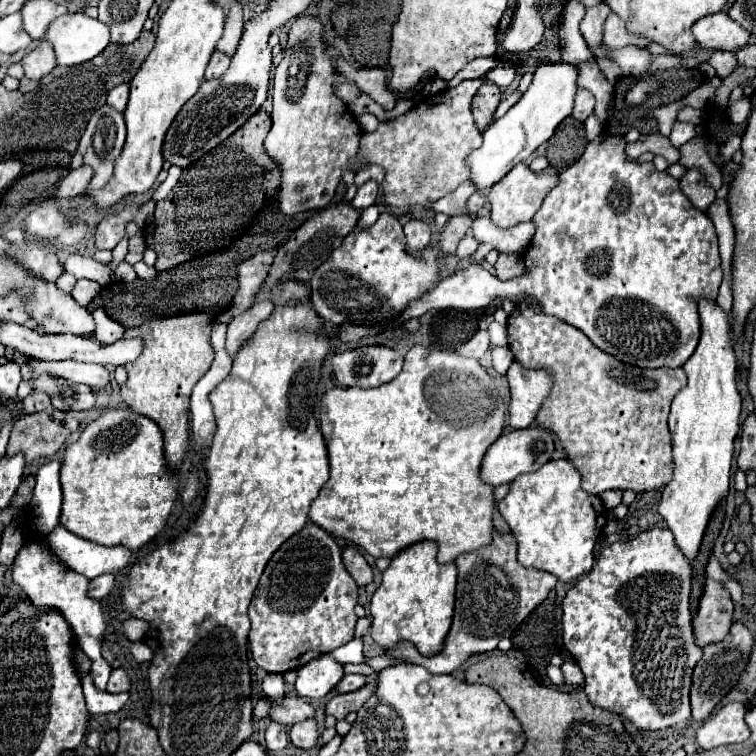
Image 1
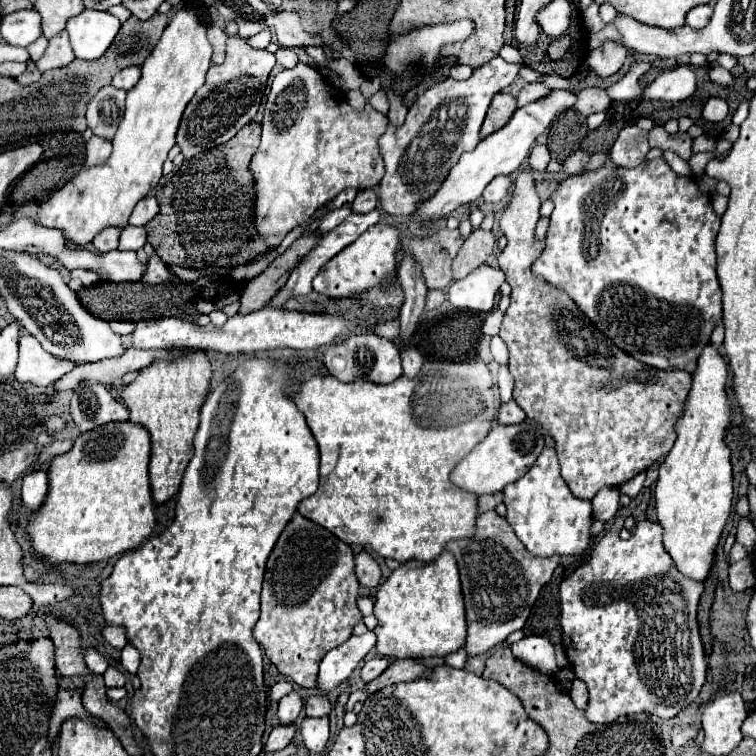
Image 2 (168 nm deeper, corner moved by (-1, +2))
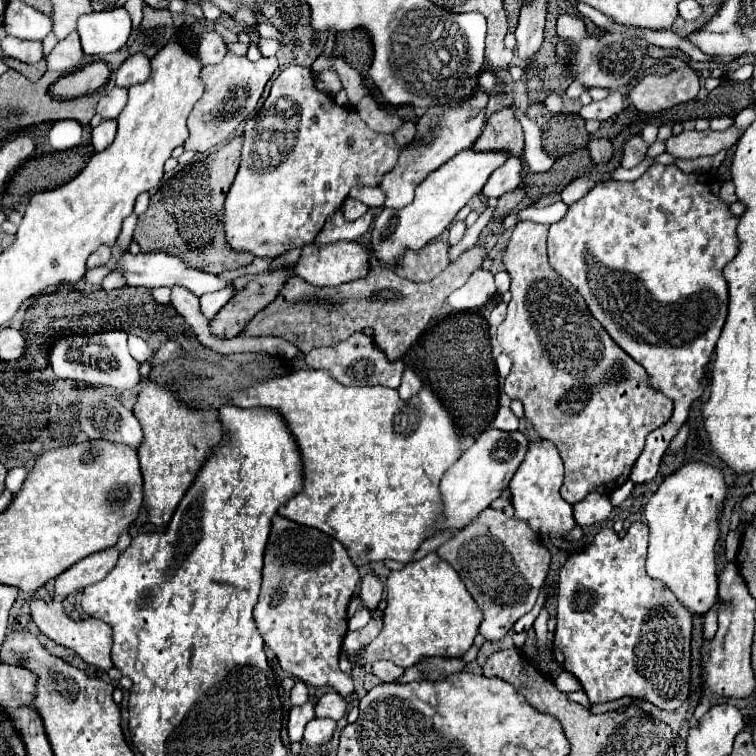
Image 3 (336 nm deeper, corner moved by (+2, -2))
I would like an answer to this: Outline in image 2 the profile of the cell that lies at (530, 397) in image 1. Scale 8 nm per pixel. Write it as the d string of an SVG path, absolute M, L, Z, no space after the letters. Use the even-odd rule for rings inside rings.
M509 401L509 403L503 403L499 407L497 421L503 423L503 425L515 425L515 423L525 421L525 413L523 413L523 409L515 401Z

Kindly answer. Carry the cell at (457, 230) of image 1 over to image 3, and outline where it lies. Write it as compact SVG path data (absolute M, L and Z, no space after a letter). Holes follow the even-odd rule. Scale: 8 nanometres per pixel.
M444 239L430 241L428 245L424 245L424 249L418 249L418 251L404 249L404 257L396 265L396 275L410 279L414 283L432 281L448 267L450 263L448 251L450 251L450 245Z

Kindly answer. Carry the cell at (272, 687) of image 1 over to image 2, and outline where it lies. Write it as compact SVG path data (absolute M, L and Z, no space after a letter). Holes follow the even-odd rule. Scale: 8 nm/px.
M291 691L279 701L279 723L293 723L303 709L303 699L299 693Z

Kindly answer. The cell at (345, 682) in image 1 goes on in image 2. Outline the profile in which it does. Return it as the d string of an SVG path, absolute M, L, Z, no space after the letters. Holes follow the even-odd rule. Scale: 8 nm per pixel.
M375 657L371 661L365 661L365 665L361 669L361 679L365 683L369 683L369 681L377 679L387 667L389 667L389 659L385 659L385 657Z

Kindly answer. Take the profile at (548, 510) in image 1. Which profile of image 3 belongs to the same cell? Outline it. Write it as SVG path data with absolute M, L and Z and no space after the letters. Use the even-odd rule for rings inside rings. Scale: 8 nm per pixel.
M540 439L540 441L530 441L526 459L522 461L520 469L510 481L510 493L512 493L512 505L514 505L514 517L522 519L528 523L528 527L536 535L548 535L556 539L566 539L568 533L576 527L574 515L572 515L572 505L562 499L560 487L562 487L562 459L554 443Z

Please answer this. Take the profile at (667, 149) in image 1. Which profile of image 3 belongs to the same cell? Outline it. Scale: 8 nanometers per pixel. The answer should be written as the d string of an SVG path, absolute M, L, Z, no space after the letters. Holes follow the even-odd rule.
M730 127L724 133L718 131L684 131L682 135L672 135L666 141L666 153L672 153L678 159L698 159L704 155L714 155L720 149L730 149L738 141L736 127Z

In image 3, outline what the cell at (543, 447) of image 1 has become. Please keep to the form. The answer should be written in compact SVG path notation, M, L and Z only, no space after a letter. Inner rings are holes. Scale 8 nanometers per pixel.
M486 429L470 449L444 473L440 481L440 493L444 501L444 515L448 517L446 529L464 529L470 525L480 511L484 511L494 499L508 489L510 479L522 465L528 453L528 437L520 431L498 431Z

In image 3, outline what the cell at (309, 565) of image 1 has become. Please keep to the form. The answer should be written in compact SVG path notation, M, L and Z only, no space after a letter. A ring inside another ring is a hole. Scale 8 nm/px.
M282 515L272 519L254 621L286 677L304 681L310 689L332 687L340 695L354 691L352 679L338 667L338 655L348 631L346 607L358 581L358 569L340 541L318 529L292 523Z

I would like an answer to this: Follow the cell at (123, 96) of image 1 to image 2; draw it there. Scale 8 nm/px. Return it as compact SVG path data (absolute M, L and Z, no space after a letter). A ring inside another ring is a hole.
M129 65L121 71L117 71L117 75L113 77L113 85L129 91L139 79L141 79L141 67L139 65Z

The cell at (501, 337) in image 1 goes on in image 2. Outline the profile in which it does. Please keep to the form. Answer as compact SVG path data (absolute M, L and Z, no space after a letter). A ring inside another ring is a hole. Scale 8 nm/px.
M495 335L491 338L490 347L494 359L500 365L507 365L509 360L508 348L506 343L499 337L499 335Z

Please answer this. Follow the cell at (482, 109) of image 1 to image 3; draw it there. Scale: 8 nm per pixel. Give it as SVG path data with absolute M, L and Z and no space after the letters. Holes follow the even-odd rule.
M502 107L488 117L488 123L474 143L476 151L504 149L510 155L518 155L524 149L524 133L512 107Z

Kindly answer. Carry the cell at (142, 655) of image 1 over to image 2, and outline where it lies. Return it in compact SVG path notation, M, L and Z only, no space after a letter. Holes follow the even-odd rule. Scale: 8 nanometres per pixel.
M125 645L123 647L123 651L121 651L121 665L131 675L137 673L137 667L139 667L139 651L133 645Z

